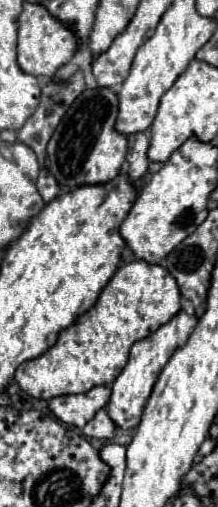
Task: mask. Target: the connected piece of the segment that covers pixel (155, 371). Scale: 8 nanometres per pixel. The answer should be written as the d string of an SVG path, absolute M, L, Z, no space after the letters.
M180 311L172 321L162 325L150 337L146 337L146 339L132 345L130 359L128 359L126 367L116 377L116 381L112 383L112 395L110 395L110 401L108 401L108 407L106 407L108 417L114 421L114 425L118 429L134 429L140 423L142 409L144 409L144 405L146 405L146 401L148 401L148 397L152 393L154 381L158 379L162 367L168 363L170 355L188 341L196 321L198 319L194 315L186 315L184 311Z

